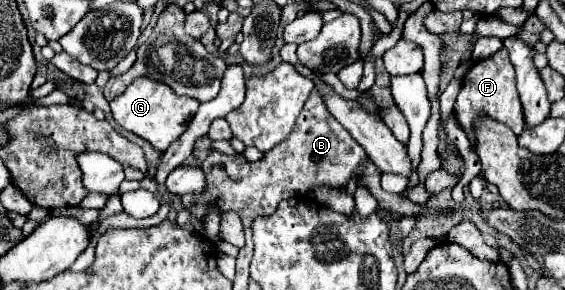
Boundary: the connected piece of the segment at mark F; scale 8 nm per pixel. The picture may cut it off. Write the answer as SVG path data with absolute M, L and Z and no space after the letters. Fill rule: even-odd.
M498 49L494 55L490 55L484 61L478 61L470 67L470 71L464 75L462 79L462 89L458 93L454 105L454 113L456 119L460 121L460 125L466 129L466 134L472 148L476 145L476 137L474 137L474 117L478 113L486 113L488 117L492 117L494 121L500 121L504 125L508 125L516 135L520 135L520 131L524 129L524 121L522 121L522 107L520 107L520 99L516 95L516 79L514 79L514 67L508 59L508 51Z

